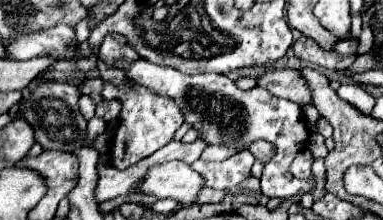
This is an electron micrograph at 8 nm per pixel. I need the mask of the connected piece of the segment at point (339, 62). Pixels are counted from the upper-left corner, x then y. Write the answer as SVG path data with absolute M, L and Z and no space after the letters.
M299 37L293 43L293 51L297 57L321 65L321 67L335 67L335 69L345 69L351 67L355 61L355 55L339 55L339 53L327 53L323 49L319 49L319 45L315 45L315 41L311 41L309 37Z

